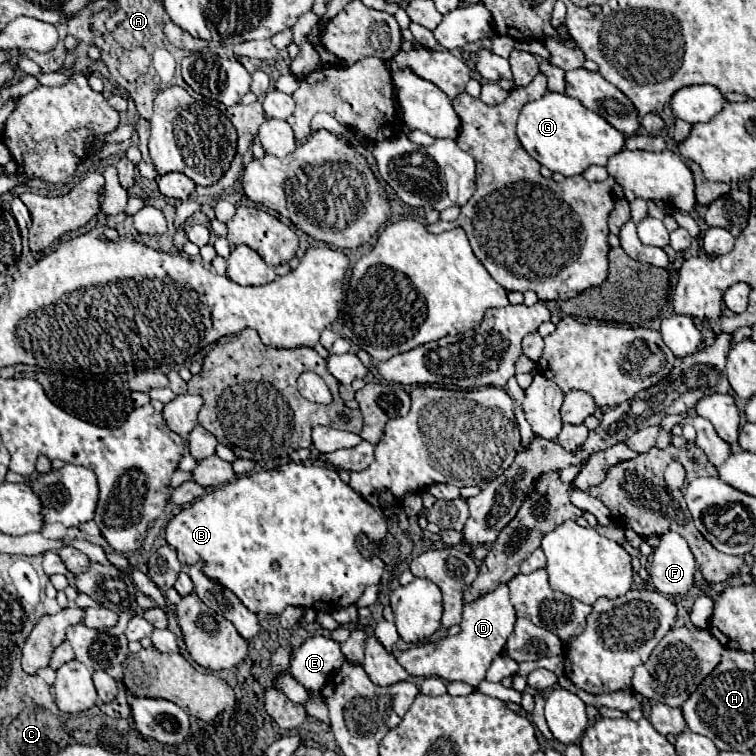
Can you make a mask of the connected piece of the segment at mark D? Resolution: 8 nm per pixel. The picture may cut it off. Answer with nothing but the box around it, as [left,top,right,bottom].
[397,583,515,687]

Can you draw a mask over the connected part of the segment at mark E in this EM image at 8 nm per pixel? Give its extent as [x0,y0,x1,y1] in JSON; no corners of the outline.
[289,635,343,691]

